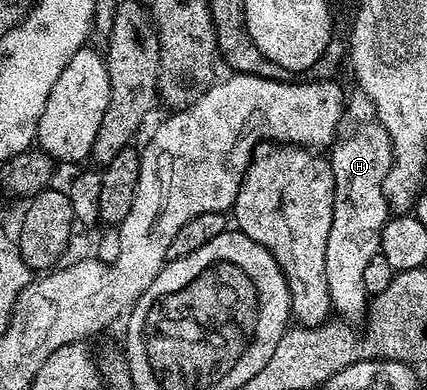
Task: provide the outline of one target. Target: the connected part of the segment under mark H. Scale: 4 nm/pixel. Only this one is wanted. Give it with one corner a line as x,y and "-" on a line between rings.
360,90
350,91
345,105
345,125
339,139
332,145
331,163
335,178
335,198
333,199
333,213
331,214
331,234
327,236
327,284
333,303
332,311
338,317
350,322
357,322
366,315
371,297
367,286
363,284
363,270
367,262
379,254
383,226
391,219
389,199
385,197
385,179
393,165
393,143
383,125
377,121
377,111
367,98
367,94

